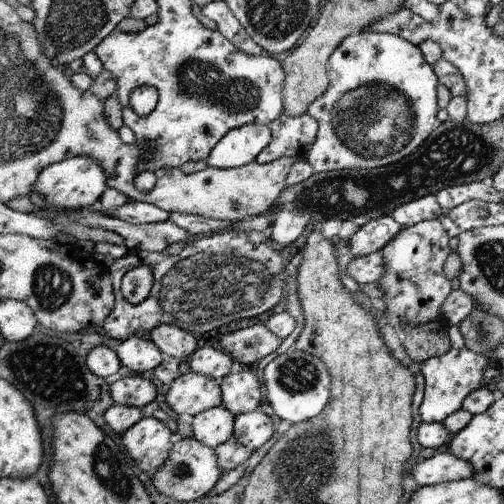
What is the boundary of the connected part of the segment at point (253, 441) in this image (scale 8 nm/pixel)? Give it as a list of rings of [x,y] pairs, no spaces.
[[[264,412],[242,413],[236,417],[233,436],[236,441],[252,451],[259,448],[272,436],[272,418]]]

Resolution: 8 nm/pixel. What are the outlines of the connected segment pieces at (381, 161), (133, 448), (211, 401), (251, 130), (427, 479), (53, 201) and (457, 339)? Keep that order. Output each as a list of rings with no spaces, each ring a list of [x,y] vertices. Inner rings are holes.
[[[364,30],[347,36],[330,55],[328,65],[329,88],[306,112],[318,125],[314,142],[304,158],[314,172],[373,170],[396,163],[420,147],[434,128],[440,126],[436,118],[436,86],[440,86],[440,80],[436,80],[435,70],[430,68],[418,45],[392,33]]]
[[[142,417],[121,435],[121,442],[135,464],[149,476],[166,462],[172,451],[172,432],[155,417]]]
[[[185,368],[171,382],[166,402],[178,414],[186,412],[190,416],[198,415],[221,404],[220,381]]]
[[[253,122],[228,132],[213,146],[206,161],[219,169],[241,167],[256,160],[271,140],[272,132],[267,125]]]
[[[443,449],[430,458],[419,460],[411,473],[417,485],[423,487],[470,478],[473,465]]]
[[[82,155],[46,167],[32,187],[50,205],[55,205],[56,208],[66,212],[73,212],[77,209],[92,207],[98,202],[108,190],[108,177],[97,161]]]
[[[457,325],[448,326],[446,332],[451,344],[448,352],[439,357],[430,357],[420,365],[425,380],[425,393],[419,407],[422,422],[442,423],[447,416],[462,409],[466,396],[478,387],[488,384],[492,374],[501,367],[492,358],[472,352],[465,345]]]

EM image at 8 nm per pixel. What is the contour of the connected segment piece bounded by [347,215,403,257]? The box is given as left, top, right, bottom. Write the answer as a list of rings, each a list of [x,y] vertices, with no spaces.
[[[391,215],[371,219],[347,239],[350,252],[363,257],[381,251],[402,229]]]

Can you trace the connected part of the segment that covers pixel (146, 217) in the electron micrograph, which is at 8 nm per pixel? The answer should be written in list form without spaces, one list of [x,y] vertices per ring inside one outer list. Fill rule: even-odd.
[[[130,200],[124,206],[118,207],[115,211],[106,211],[101,208],[103,213],[125,220],[133,225],[143,225],[148,223],[161,223],[170,220],[171,213],[158,208],[152,203],[141,203]]]

